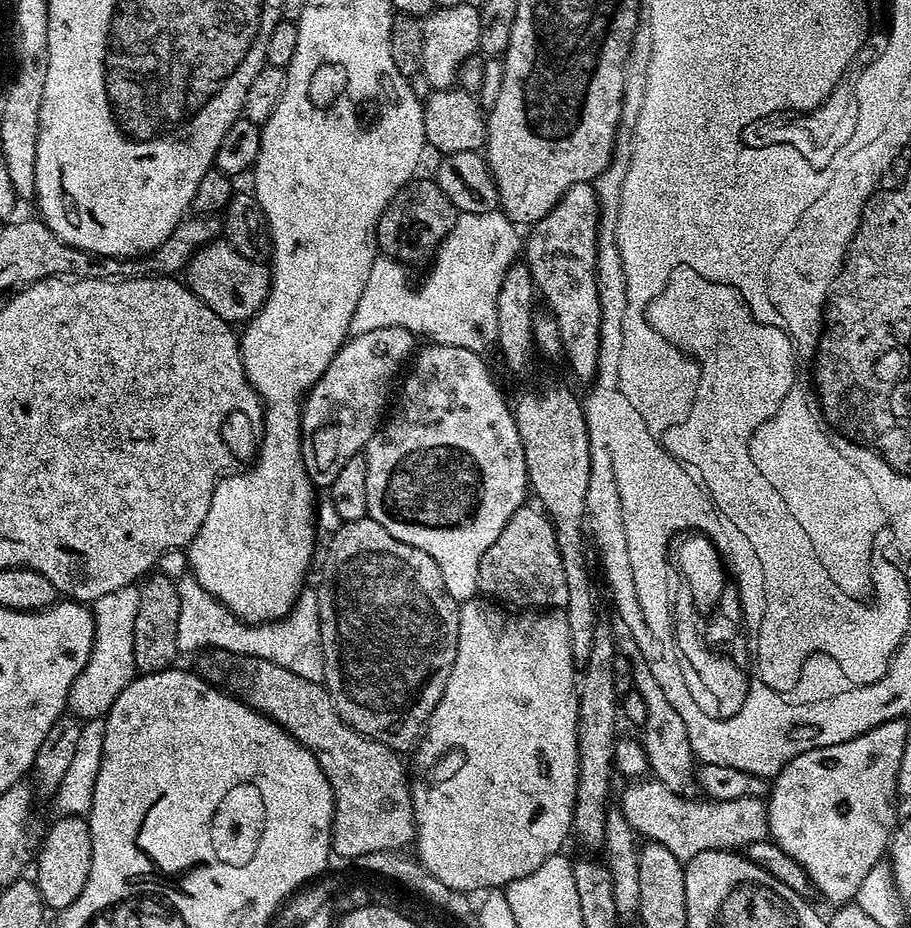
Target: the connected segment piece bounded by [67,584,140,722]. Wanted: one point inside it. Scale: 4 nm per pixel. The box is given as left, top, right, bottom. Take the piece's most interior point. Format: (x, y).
(110, 667)

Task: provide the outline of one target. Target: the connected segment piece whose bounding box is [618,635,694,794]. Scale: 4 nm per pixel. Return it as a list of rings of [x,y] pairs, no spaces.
[[[631,635],[618,640],[618,648],[628,657],[628,667],[632,669],[632,688],[642,694],[642,702],[646,702],[646,722],[642,726],[642,743],[646,750],[648,767],[651,775],[660,780],[671,792],[687,793],[687,788],[694,784],[694,757],[692,747],[688,742],[686,724],[675,712],[674,706],[666,698],[666,693],[660,689],[650,668],[643,661],[642,654],[636,650],[635,639]]]

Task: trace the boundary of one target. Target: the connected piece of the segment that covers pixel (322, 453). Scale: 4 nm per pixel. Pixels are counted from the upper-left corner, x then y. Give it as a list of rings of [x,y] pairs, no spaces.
[[[382,326],[382,330],[349,335],[338,354],[334,354],[330,366],[326,366],[322,378],[318,378],[303,401],[300,413],[304,473],[317,489],[327,490],[334,478],[338,478],[342,466],[367,448],[370,438],[385,419],[392,379],[401,375],[417,348],[416,333],[402,326]]]

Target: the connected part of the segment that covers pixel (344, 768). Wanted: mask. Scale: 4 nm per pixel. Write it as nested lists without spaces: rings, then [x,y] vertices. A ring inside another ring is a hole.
[[[204,650],[195,657],[195,671],[199,676],[215,684],[217,688],[235,696],[246,706],[256,712],[269,716],[274,723],[282,726],[284,731],[290,733],[322,766],[322,774],[332,787],[332,796],[336,799],[336,815],[332,817],[332,831],[330,843],[333,853],[344,860],[359,861],[360,857],[371,852],[390,852],[404,850],[413,843],[416,835],[416,819],[412,814],[412,789],[410,776],[406,771],[399,755],[385,744],[369,736],[361,736],[350,725],[344,723],[340,713],[328,697],[328,690],[321,682],[310,682],[310,678],[298,678],[294,670],[286,670],[286,666],[278,666],[276,662],[266,662],[262,658],[253,656],[232,656],[228,652]]]

